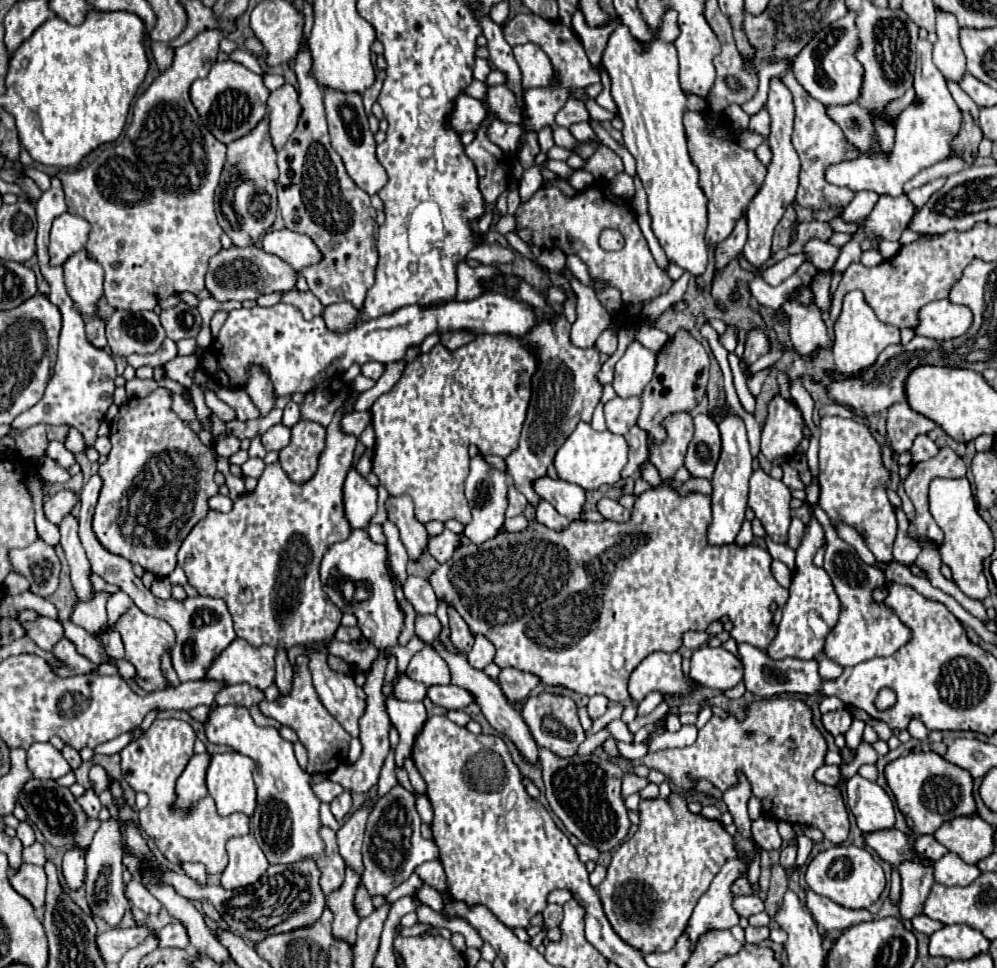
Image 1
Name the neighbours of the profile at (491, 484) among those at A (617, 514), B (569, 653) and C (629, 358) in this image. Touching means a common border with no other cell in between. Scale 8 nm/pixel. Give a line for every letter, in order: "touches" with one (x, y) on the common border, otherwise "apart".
A: apart
B: touches (484, 541)
C: apart

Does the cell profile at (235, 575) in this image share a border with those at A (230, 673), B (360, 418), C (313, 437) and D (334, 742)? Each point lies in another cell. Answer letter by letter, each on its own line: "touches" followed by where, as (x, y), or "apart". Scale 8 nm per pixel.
A: touches (253, 646)
B: touches (343, 429)
C: touches (316, 463)
D: touches (321, 701)

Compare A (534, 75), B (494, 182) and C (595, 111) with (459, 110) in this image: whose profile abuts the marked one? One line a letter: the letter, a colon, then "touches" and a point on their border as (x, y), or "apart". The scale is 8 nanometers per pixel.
A: apart
B: touches (485, 114)
C: apart

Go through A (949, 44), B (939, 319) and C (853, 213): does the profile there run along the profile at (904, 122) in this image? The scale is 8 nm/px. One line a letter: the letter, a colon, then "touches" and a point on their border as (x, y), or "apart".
A: touches (935, 64)
B: apart
C: touches (867, 190)

